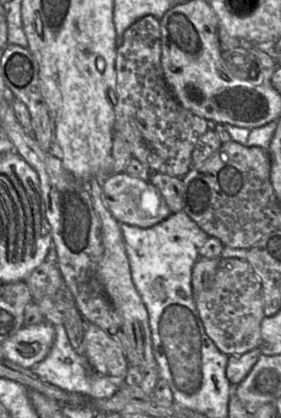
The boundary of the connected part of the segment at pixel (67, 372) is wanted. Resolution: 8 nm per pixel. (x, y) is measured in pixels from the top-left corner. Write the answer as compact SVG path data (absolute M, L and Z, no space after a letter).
M63 324L54 325L55 338L49 354L44 360L30 368L37 376L65 391L81 393L92 399L111 398L124 384L123 378L109 377L95 371L86 359L73 349Z

